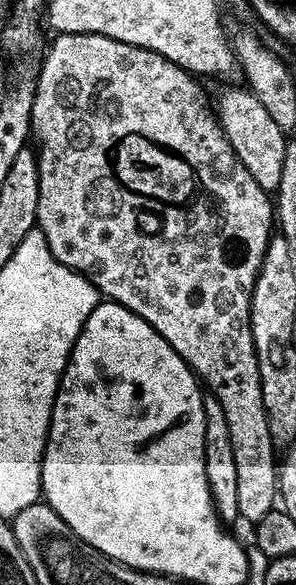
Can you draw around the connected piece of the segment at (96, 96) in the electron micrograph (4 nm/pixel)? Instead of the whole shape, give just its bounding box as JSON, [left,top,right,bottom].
[31,33,279,525]

